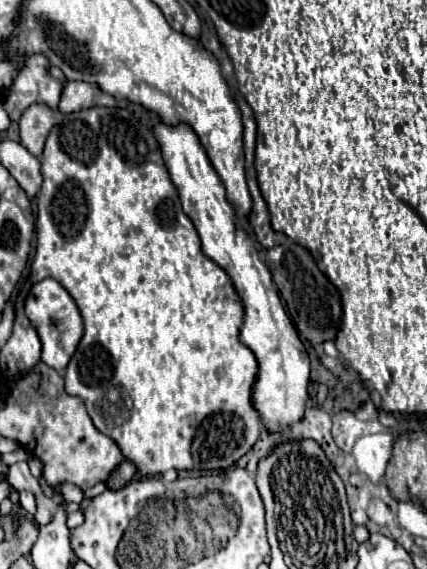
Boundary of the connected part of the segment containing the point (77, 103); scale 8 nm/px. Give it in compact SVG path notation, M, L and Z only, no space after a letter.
M55 68L49 69L49 74L63 82L63 92L61 92L61 102L59 102L59 112L67 114L67 112L79 112L85 108L91 108L95 104L95 98L101 94L97 84L89 84L89 82L77 82L77 80L69 80L65 78L65 74Z

